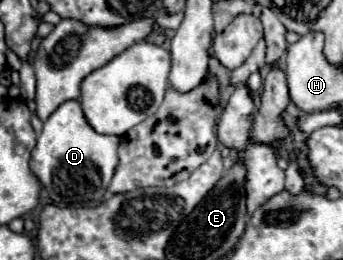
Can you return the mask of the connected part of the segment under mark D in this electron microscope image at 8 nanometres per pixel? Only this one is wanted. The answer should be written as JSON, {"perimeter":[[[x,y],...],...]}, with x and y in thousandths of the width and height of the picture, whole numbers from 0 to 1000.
{"perimeter":[[[227,388],[181,396],[134,458],[128,496],[87,604],[93,665],[111,681],[111,696],[128,712],[146,765],[169,796],[239,796],[292,781],[327,696],[338,635],[344,635],[344,527],[309,527],[280,512],[257,481]]]}

